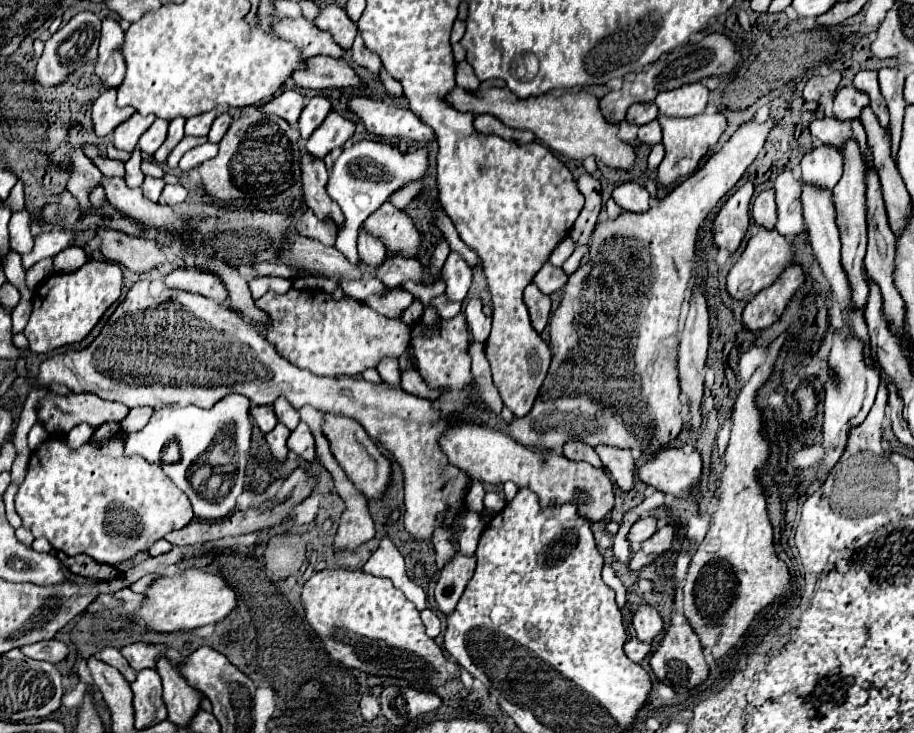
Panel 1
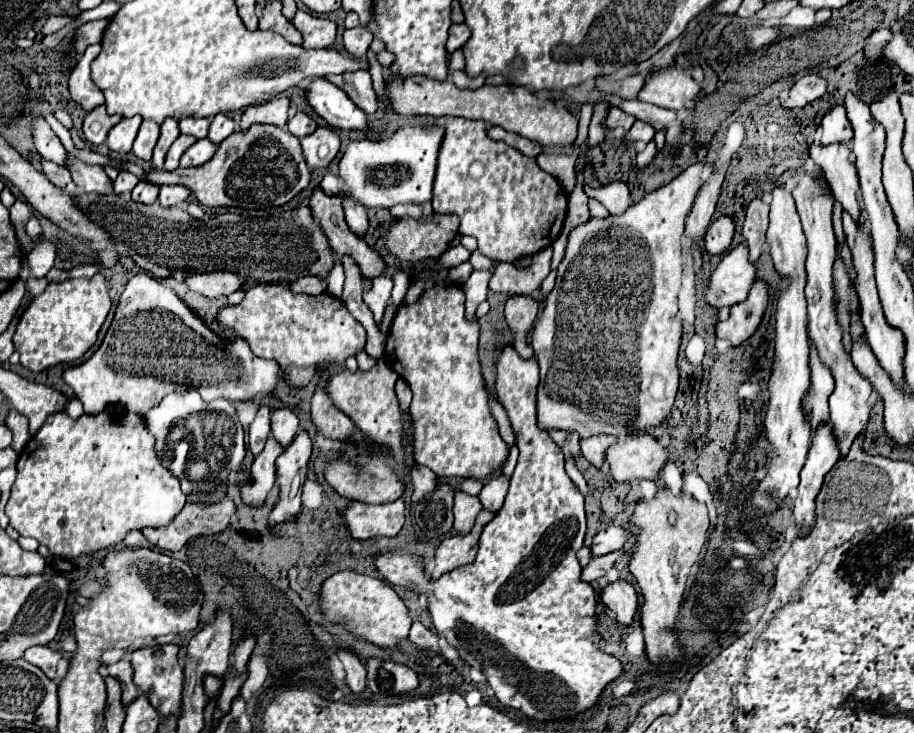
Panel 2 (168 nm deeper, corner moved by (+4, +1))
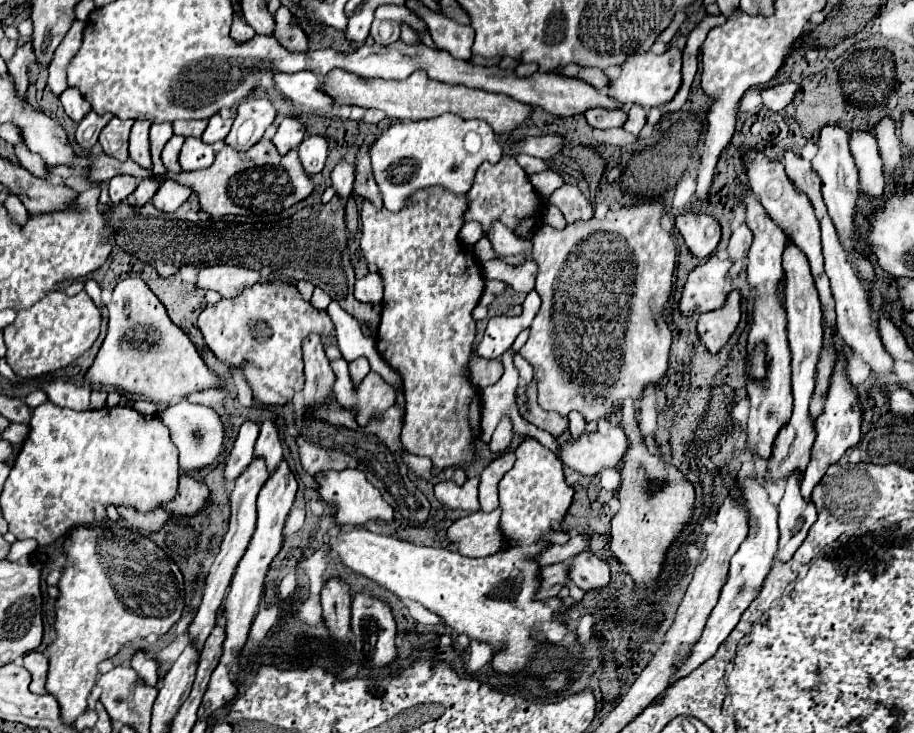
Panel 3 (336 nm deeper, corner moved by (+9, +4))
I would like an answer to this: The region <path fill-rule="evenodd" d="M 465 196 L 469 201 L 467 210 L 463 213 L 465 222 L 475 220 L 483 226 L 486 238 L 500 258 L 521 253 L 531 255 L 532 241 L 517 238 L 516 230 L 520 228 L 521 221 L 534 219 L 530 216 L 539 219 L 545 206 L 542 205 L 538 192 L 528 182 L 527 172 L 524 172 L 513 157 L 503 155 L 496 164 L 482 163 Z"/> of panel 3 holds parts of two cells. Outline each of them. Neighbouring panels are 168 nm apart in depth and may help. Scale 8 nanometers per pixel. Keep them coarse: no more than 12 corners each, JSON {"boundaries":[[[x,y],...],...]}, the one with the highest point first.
{"boundaries":[[[518,162],[482,163],[463,213],[516,231],[545,208]],[[494,221],[485,236],[500,258],[531,255],[532,241]]]}

